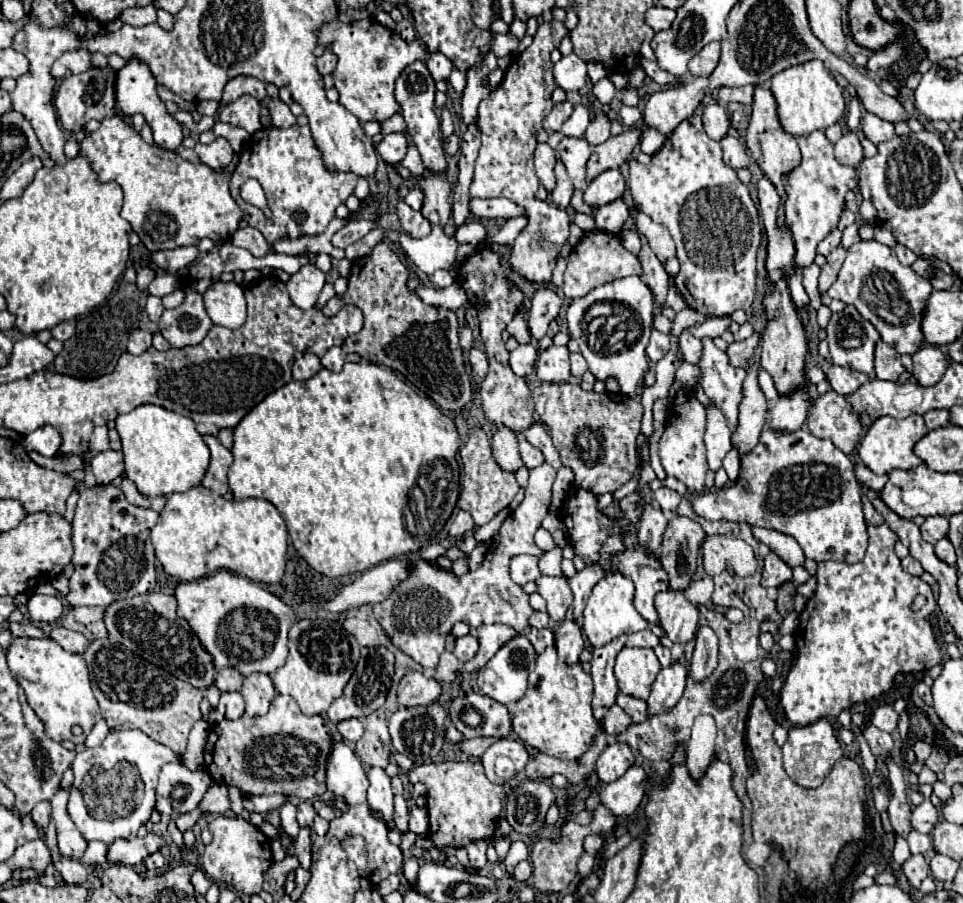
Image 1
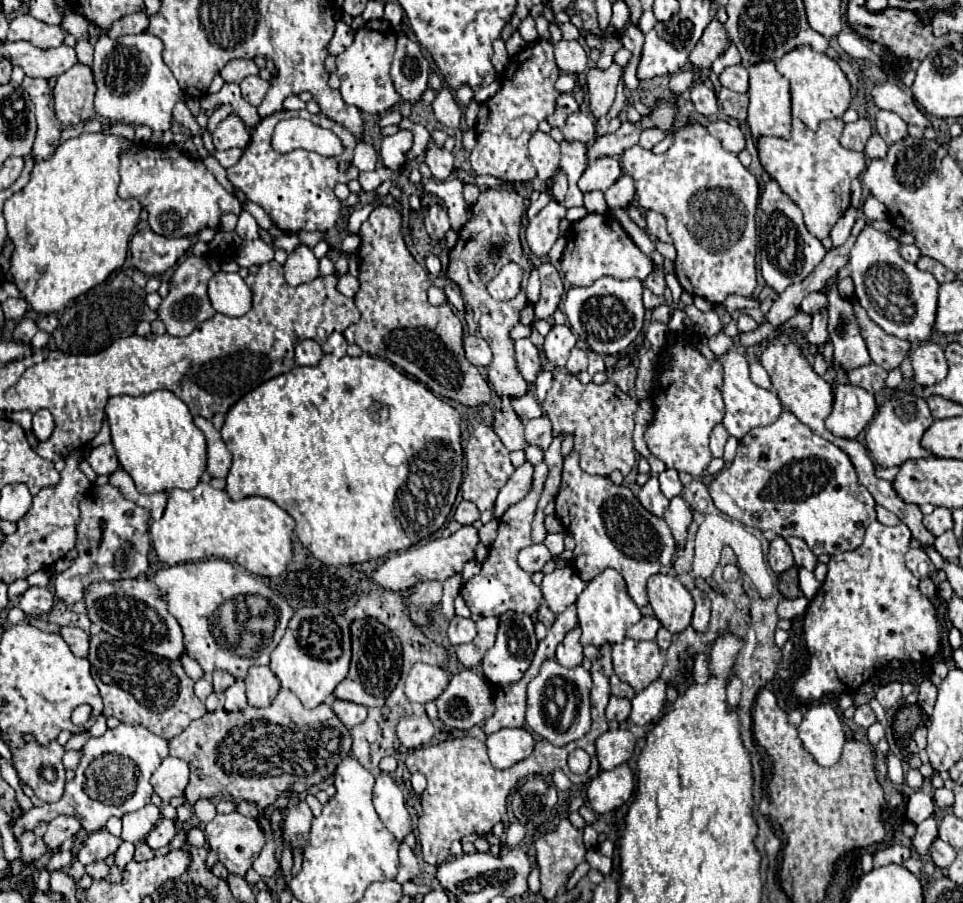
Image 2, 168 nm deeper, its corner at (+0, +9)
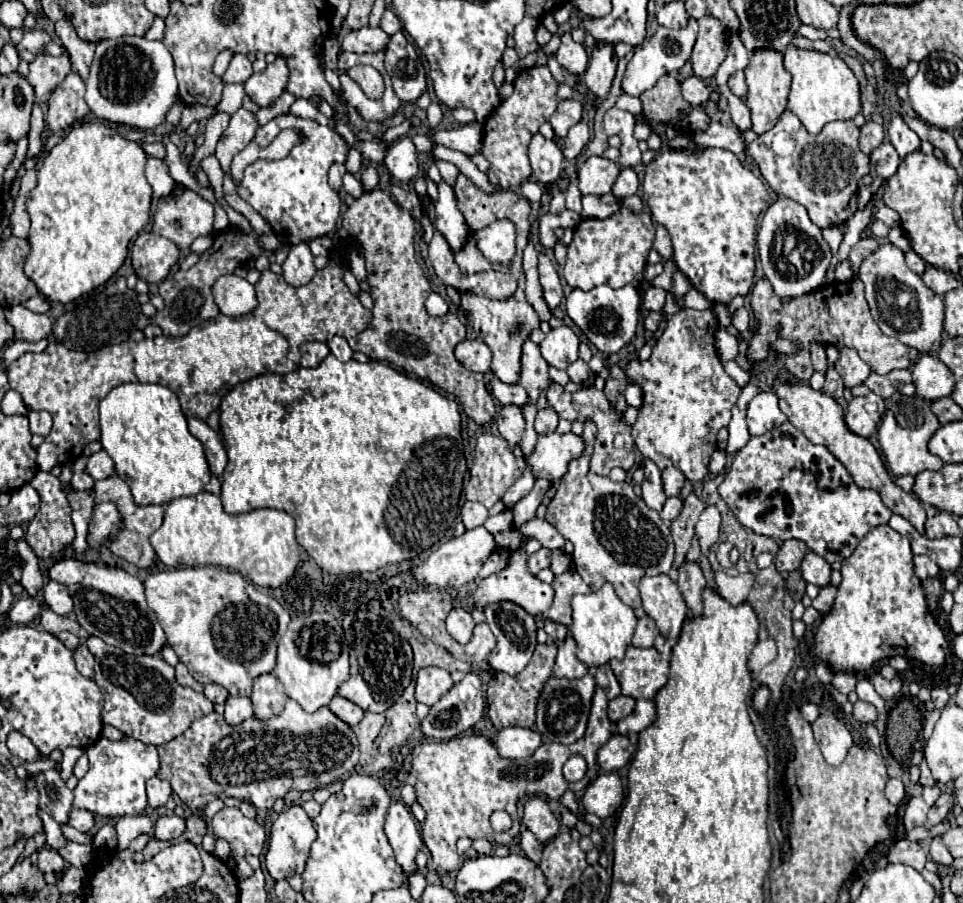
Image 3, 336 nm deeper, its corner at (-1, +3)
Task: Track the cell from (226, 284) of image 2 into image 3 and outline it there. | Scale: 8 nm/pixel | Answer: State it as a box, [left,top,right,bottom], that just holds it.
[212,273,258,317]

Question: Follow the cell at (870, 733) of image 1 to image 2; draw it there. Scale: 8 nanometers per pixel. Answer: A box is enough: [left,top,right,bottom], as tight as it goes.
[853,705,877,729]

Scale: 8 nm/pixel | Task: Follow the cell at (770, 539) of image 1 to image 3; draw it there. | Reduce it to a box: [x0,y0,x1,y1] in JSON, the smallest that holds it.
[802,553,832,587]

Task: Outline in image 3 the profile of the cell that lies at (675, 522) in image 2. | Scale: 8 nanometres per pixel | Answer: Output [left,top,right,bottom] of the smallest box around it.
[660,497,682,521]

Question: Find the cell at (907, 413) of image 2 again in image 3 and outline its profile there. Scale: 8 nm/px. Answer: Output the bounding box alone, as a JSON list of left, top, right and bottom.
[878,397,944,477]

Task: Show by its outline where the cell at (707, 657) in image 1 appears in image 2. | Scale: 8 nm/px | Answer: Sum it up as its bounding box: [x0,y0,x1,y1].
[691,589,711,633]

